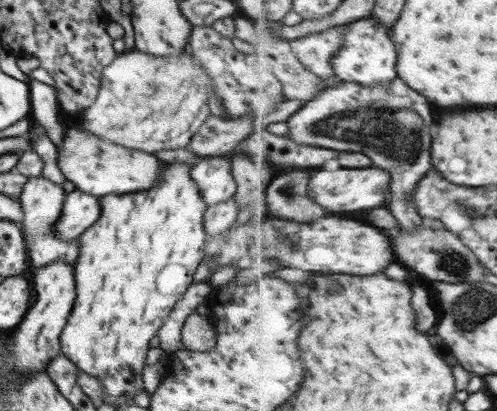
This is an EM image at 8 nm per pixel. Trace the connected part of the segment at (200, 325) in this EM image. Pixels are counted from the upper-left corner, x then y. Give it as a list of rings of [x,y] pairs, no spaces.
[[[192,313],[186,318],[182,327],[182,342],[185,350],[196,352],[211,351],[217,343],[214,327],[210,325],[210,320],[202,315]]]

